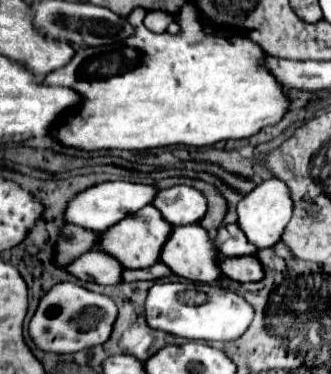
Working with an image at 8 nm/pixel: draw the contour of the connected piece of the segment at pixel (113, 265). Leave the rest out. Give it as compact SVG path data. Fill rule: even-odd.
M89 250L75 258L65 266L69 274L73 274L81 282L95 284L119 284L121 282L121 264L117 264L111 256L105 256L99 250Z

